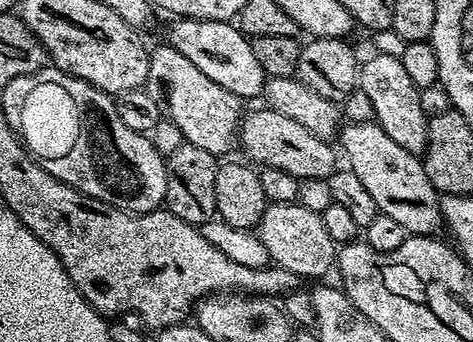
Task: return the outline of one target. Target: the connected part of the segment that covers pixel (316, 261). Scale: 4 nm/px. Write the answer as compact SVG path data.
M300 203L273 204L260 219L258 235L266 246L269 261L277 268L285 268L295 276L324 276L333 271L338 260L338 245L326 234L326 226L322 226L320 213L303 208Z

